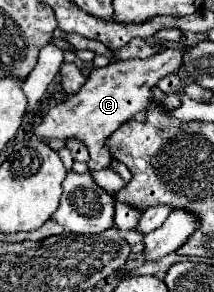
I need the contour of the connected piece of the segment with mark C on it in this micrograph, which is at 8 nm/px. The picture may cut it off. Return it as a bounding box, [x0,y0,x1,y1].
[35,47,187,171]

